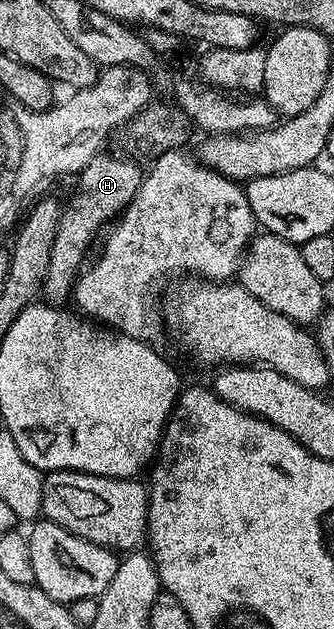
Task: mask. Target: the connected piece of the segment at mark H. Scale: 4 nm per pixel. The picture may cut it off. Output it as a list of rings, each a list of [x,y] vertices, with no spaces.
[[[99,154],[92,158],[92,162],[88,162],[88,166],[77,173],[78,193],[70,201],[65,201],[56,238],[52,238],[52,256],[48,258],[46,281],[42,283],[42,290],[45,299],[55,306],[65,305],[65,300],[71,299],[75,281],[87,263],[96,241],[103,235],[107,225],[122,215],[122,211],[132,202],[132,198],[138,193],[138,187],[142,185],[144,168],[138,165],[141,163],[137,159],[126,154],[106,155]]]

